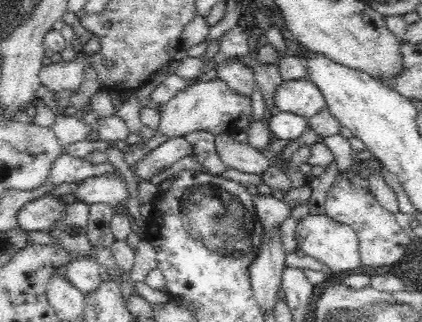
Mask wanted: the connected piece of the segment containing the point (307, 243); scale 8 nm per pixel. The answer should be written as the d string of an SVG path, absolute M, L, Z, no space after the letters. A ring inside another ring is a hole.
M309 213L303 220L296 222L295 241L297 249L327 265L333 273L343 273L362 266L359 255L359 238L357 234L345 224L333 221L327 214Z

